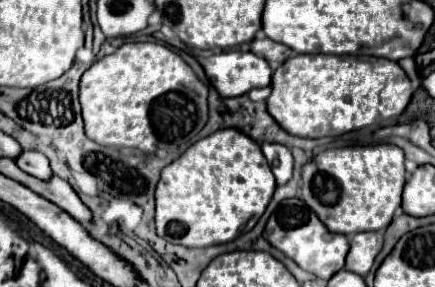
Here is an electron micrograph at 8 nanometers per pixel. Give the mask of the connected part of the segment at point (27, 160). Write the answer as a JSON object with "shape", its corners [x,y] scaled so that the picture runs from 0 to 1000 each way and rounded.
{"shape":[[[51,523],[46,544],[37,551],[37,571],[60,599],[74,606],[83,620],[115,620],[120,592],[115,592],[115,564],[97,530],[83,523]]]}

